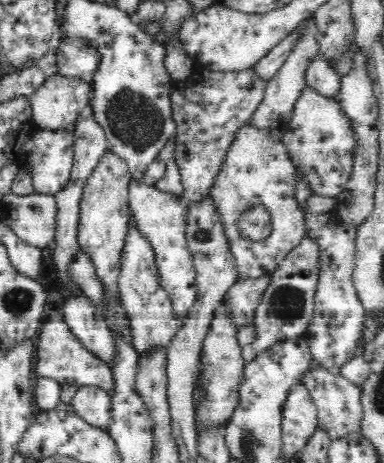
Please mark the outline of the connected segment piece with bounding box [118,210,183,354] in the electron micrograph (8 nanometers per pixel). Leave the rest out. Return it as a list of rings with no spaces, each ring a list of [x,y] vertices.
[[[130,210],[130,218],[129,218],[129,227],[127,228],[127,235],[125,238],[122,257],[121,257],[121,272],[118,278],[118,293],[120,293],[120,303],[122,303],[122,307],[124,307],[124,310],[126,310],[126,315],[128,315],[128,321],[130,321],[130,333],[132,333],[132,347],[136,349],[136,352],[140,354],[142,352],[150,351],[150,348],[160,348],[160,347],[168,348],[171,338],[176,334],[176,331],[181,326],[181,320],[183,319],[183,317],[178,317],[174,314],[175,310],[173,309],[173,306],[171,306],[170,297],[167,295],[166,290],[164,290],[164,288],[161,287],[160,275],[157,269],[157,257],[155,256],[154,249],[152,248],[152,244],[150,244],[150,241],[146,239],[144,235],[142,235],[142,232],[140,232],[140,229],[138,229],[137,224],[134,223],[134,218],[133,216],[131,216],[131,210]]]

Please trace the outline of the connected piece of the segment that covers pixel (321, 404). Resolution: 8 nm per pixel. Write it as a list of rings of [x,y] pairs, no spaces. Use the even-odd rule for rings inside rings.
[[[314,367],[306,372],[301,380],[302,384],[309,390],[312,400],[317,406],[317,423],[331,440],[338,440],[342,436],[359,432],[363,417],[363,408],[359,396],[361,388],[350,380],[344,378],[340,371]]]

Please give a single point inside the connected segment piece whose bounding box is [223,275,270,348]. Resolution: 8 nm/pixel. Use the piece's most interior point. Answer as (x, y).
(242, 299)

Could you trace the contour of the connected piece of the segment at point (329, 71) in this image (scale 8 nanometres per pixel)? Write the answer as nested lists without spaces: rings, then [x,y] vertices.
[[[318,55],[307,66],[306,85],[318,91],[322,96],[336,97],[341,84],[341,77],[329,63]]]

